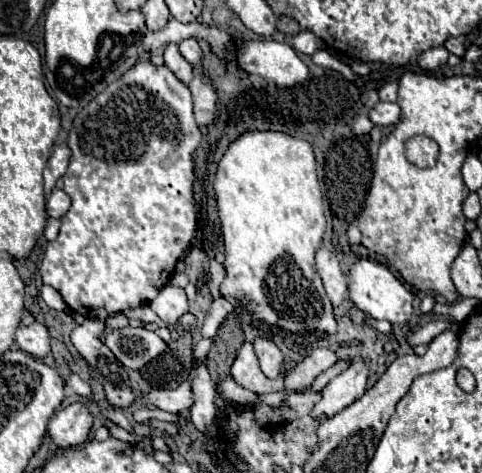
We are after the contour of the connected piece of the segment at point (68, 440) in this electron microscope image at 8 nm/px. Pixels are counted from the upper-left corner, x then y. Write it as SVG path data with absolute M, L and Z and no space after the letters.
M71 403L53 415L47 433L57 447L65 449L81 445L87 439L91 425L93 415L89 413L89 409L83 403Z

